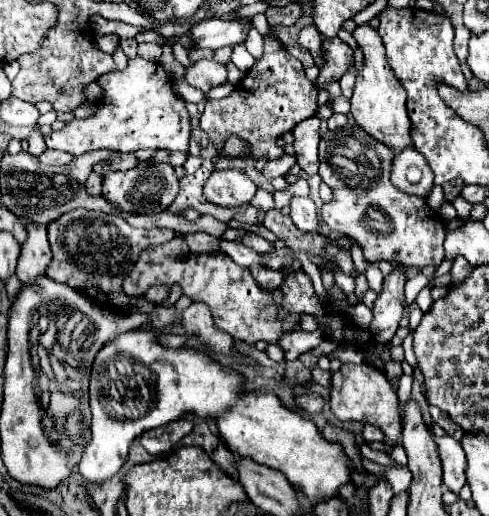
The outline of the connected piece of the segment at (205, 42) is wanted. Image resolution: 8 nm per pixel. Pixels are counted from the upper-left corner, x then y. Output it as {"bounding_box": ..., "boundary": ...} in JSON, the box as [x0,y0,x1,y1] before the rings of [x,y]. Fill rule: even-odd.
{"bounding_box":[190,19,250,49],"boundary":[[[206,19],[196,23],[190,29],[190,37],[198,49],[220,49],[234,47],[246,41],[250,19],[238,21],[222,21],[222,19]]]}

